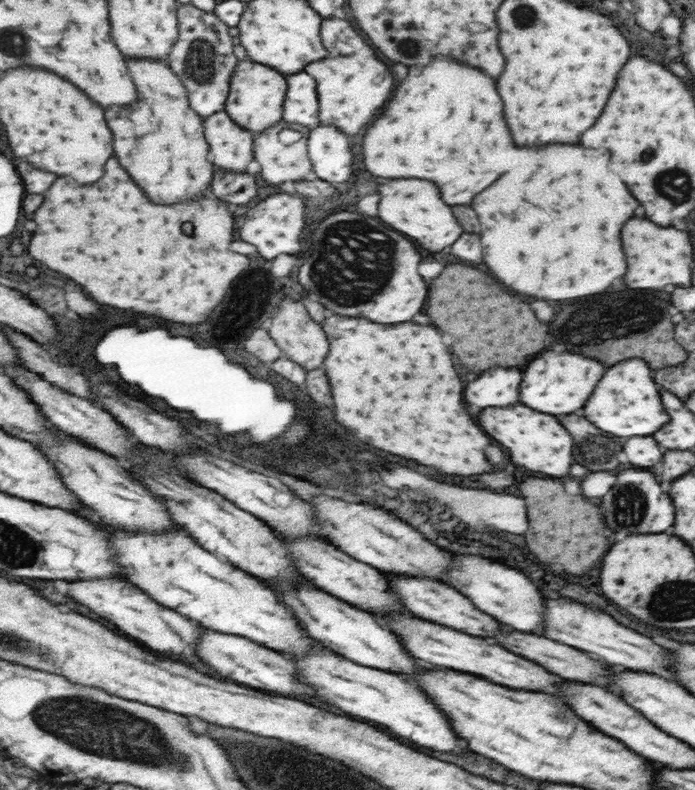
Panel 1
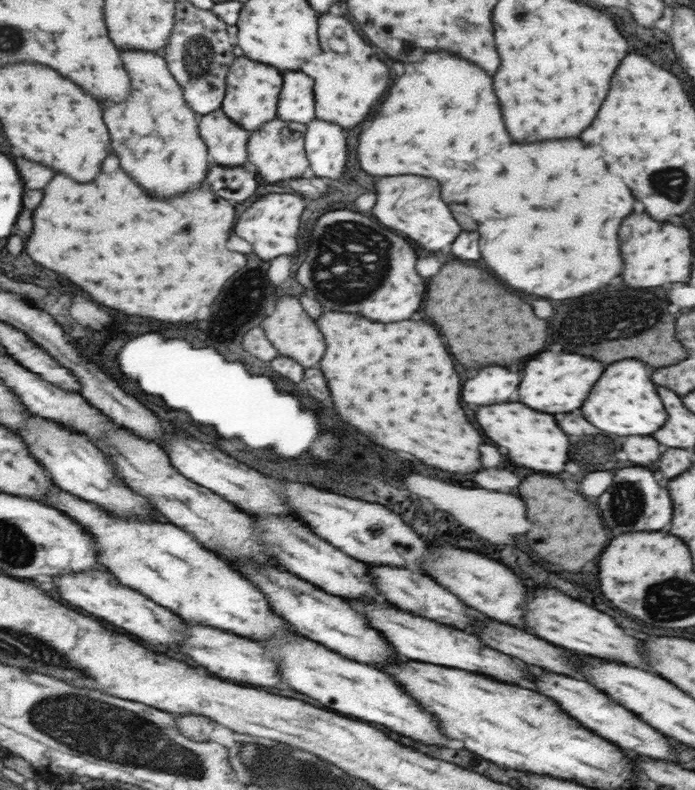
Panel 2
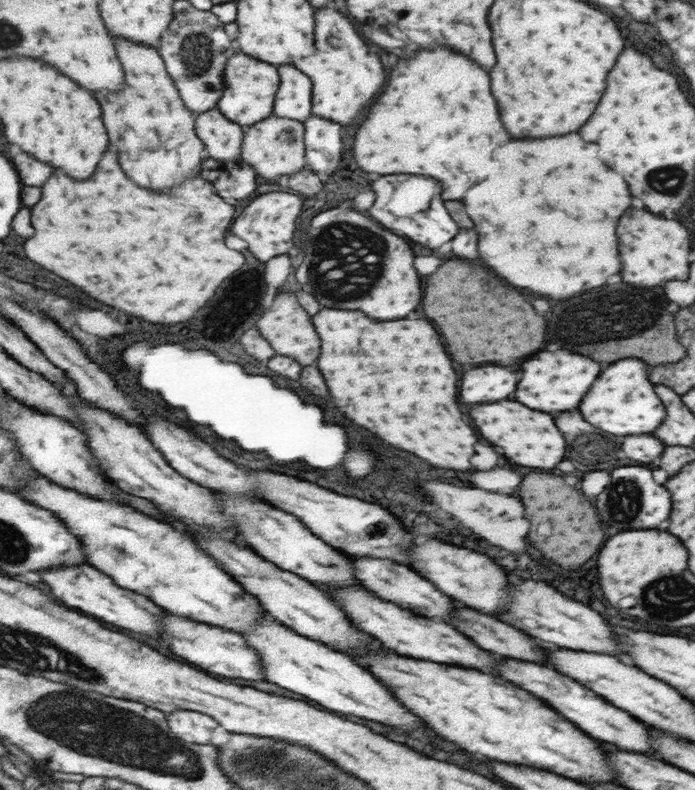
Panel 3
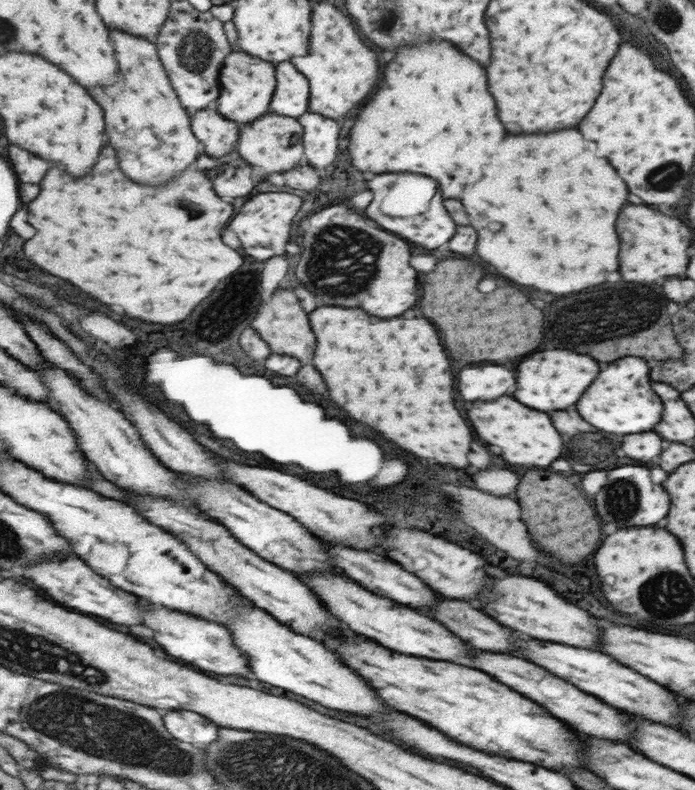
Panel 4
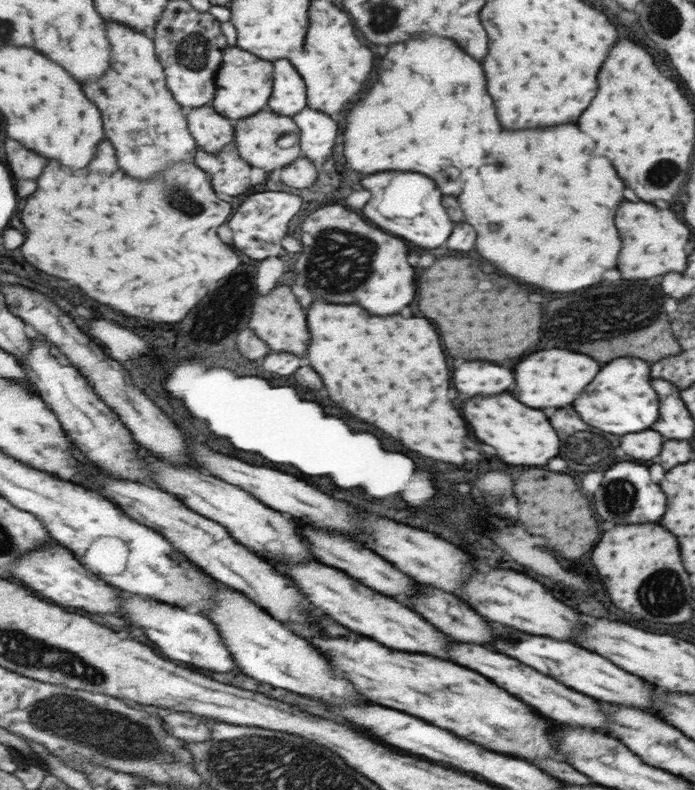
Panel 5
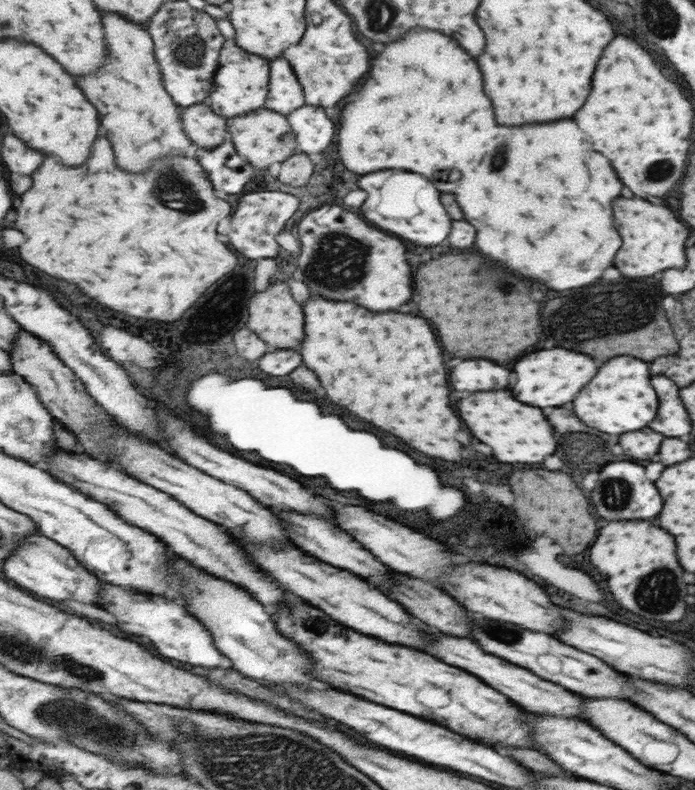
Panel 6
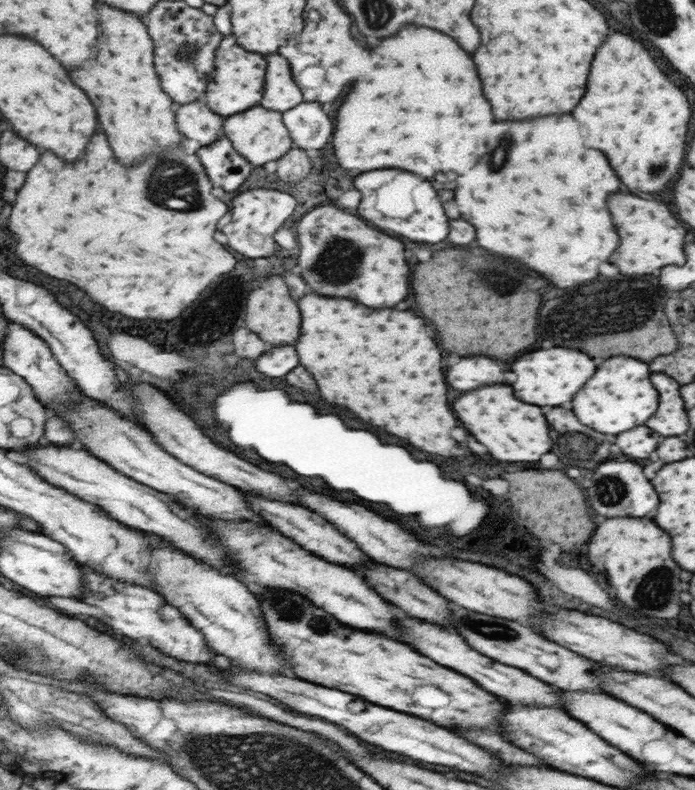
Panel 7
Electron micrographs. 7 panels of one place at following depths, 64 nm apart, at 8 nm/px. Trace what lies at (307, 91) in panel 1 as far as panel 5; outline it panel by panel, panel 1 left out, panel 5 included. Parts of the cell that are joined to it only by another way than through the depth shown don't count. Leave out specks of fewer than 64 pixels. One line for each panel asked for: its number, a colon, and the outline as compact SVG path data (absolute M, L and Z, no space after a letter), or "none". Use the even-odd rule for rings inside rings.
2: M283 72L285 76L285 86L283 86L283 94L279 100L279 120L289 120L293 124L313 124L319 116L317 116L317 96L315 96L315 82L311 76L307 76L307 72Z
3: M293 64L279 66L283 84L275 102L275 116L305 122L315 114L315 92L313 82Z
4: M293 62L277 64L277 76L279 86L271 104L271 112L299 120L311 110L309 80Z
5: M287 60L275 62L275 88L269 102L269 110L281 116L299 116L309 106L309 94L305 80L301 78L295 64Z

